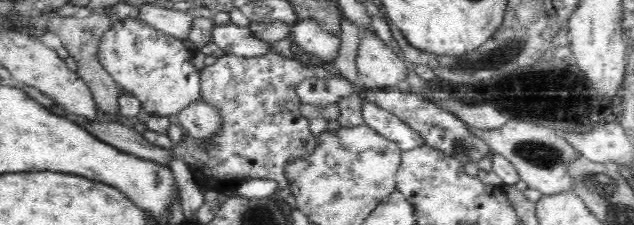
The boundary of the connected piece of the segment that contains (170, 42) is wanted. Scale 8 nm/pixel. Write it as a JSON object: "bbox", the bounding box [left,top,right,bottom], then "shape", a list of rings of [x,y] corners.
{"bbox":[97,17,200,116],"shape":[[[128,17],[115,23],[102,36],[97,55],[116,83],[119,95],[136,97],[144,112],[161,116],[174,115],[190,101],[200,98],[199,71],[190,64],[194,52],[182,41],[140,18]]]}

